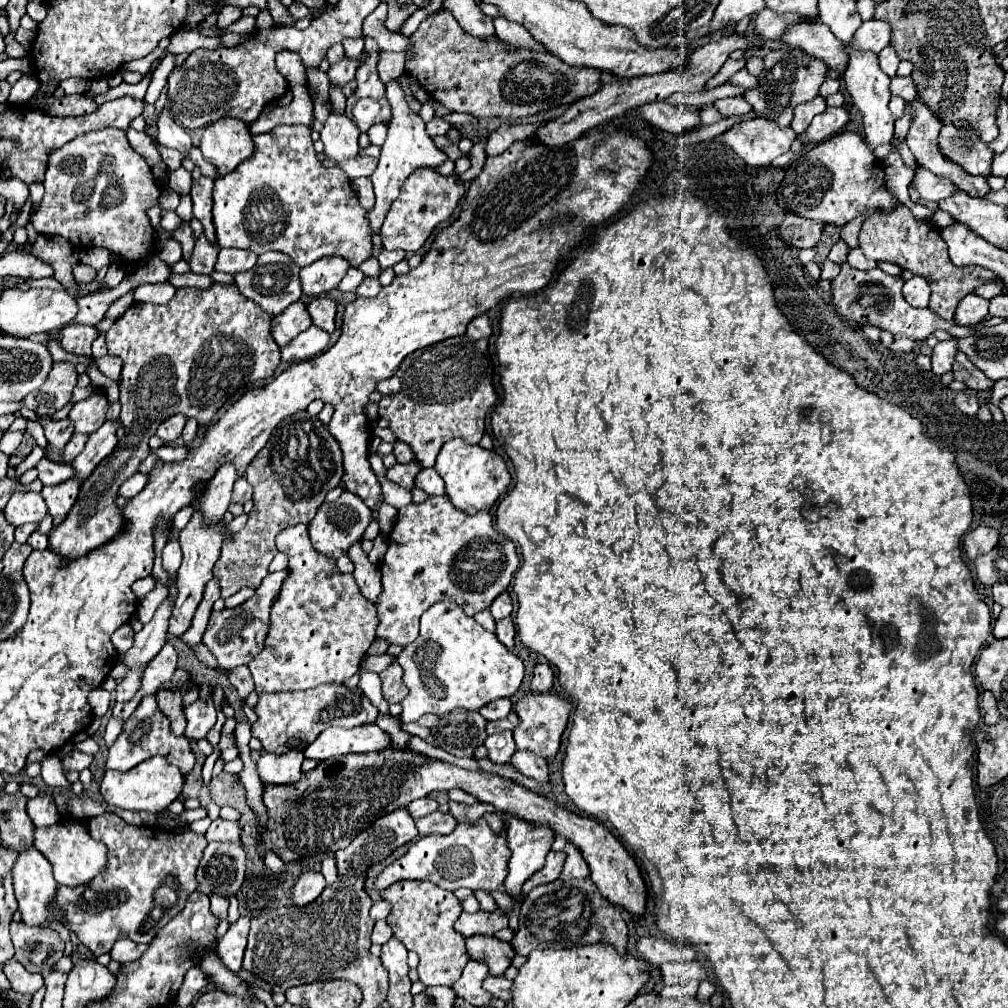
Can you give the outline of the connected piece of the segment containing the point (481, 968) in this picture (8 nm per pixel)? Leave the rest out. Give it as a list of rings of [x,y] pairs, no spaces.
[[[471,959],[465,965],[465,971],[459,977],[459,981],[453,985],[453,991],[457,993],[457,997],[469,1001],[475,1007],[487,1005],[491,1001],[491,993],[487,993],[485,989],[481,989],[481,983],[487,977],[487,973],[489,973],[487,965],[483,965],[481,961],[473,961]]]

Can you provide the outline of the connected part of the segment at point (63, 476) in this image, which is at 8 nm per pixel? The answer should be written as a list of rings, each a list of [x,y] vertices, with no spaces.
[[[45,457],[35,465],[35,469],[39,471],[39,479],[43,485],[59,485],[61,481],[75,477],[75,473],[71,473],[69,463],[55,463]]]

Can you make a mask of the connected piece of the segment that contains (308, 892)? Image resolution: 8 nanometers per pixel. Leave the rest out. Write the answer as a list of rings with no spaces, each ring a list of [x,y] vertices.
[[[303,871],[293,887],[293,903],[299,907],[309,905],[323,893],[323,889],[325,889],[325,879],[321,873]]]

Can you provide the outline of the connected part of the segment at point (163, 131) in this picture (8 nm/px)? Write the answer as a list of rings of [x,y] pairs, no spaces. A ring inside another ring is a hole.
[[[169,107],[163,109],[163,113],[161,113],[159,121],[157,121],[157,127],[159,127],[159,131],[157,131],[157,141],[159,141],[161,145],[173,147],[173,149],[181,151],[181,155],[187,155],[187,153],[195,147],[193,141],[191,141],[191,137],[189,137],[189,133],[187,133],[183,127],[179,127],[179,125],[173,121],[173,117],[169,115]]]

